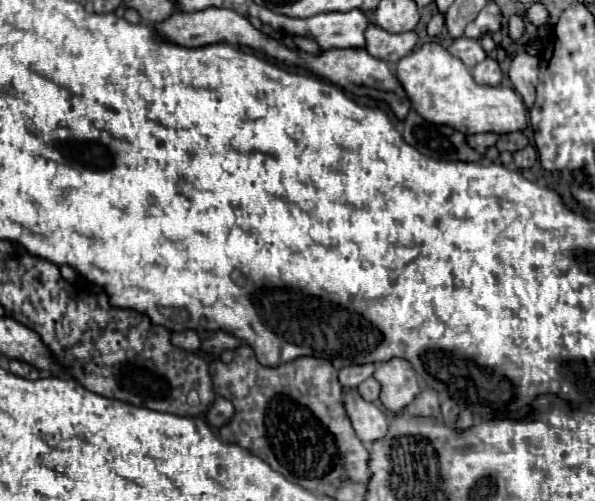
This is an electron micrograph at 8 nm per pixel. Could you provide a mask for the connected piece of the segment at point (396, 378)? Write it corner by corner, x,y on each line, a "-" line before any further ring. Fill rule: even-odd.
392,358
388,362
378,364
374,378
382,384
382,404
392,412
404,410
420,392
416,372
402,358

